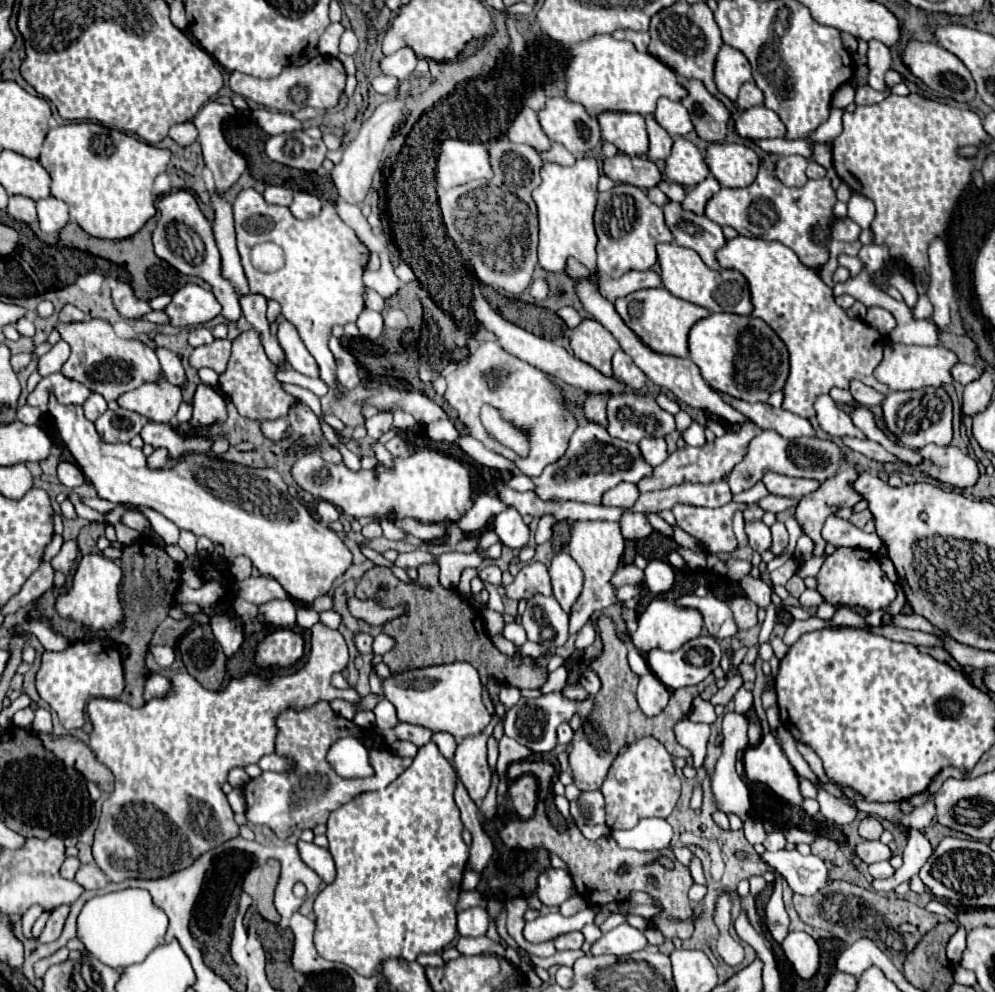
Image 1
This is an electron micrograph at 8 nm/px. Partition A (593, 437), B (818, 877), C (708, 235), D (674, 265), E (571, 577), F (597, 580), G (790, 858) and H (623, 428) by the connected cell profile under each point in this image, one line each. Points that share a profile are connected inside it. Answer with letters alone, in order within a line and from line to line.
A
B G
C
D
E
F
H

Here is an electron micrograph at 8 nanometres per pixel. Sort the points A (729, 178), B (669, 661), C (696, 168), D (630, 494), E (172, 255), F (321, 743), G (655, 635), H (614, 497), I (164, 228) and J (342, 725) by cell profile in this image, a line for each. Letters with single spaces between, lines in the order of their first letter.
A
B
C
D H
E I
F J
G

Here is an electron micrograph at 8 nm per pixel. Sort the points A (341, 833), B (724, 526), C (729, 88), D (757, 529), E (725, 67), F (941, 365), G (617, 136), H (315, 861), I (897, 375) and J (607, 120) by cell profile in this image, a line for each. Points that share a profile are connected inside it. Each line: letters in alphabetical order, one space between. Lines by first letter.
A
B
C E
D
F I
G J
H

